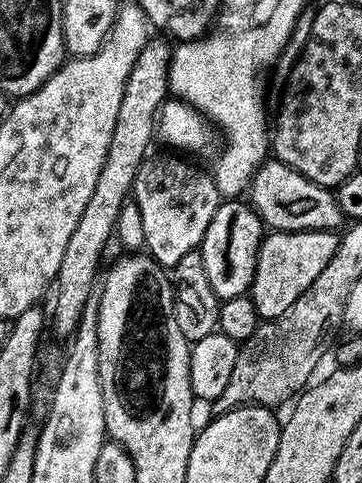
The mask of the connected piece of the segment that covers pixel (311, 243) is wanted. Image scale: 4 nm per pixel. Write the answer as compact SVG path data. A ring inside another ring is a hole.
M332 230L315 231L279 231L266 233L261 239L261 251L257 257L257 271L253 277L251 297L257 317L261 320L278 318L311 288L311 283L323 268L327 260L335 256L338 235Z

